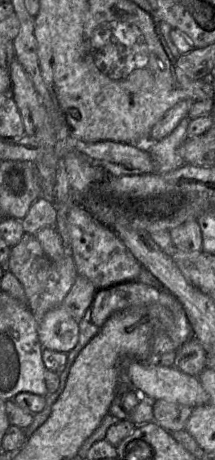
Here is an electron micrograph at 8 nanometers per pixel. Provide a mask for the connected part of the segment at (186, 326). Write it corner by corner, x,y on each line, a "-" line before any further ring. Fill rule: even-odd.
137,281
122,282
110,289
100,289
96,292
93,302
84,317
78,322
79,340
73,350
67,353
66,368
71,368
79,353
98,334
103,324
114,313
129,308
139,308
146,315
152,328
151,354
162,355
176,352
192,337
192,328
180,302
163,288
155,288

